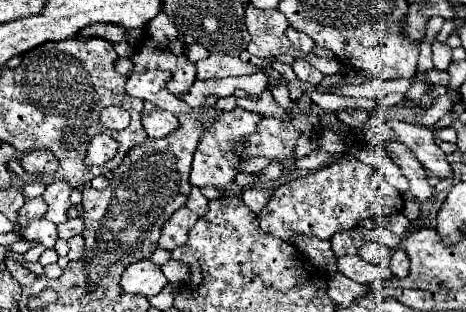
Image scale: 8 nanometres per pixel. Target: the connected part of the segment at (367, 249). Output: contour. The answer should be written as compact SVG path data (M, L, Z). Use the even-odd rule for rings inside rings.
M368 241L360 247L358 255L372 263L372 265L380 265L380 267L388 267L390 265L390 255L392 255L392 249L388 249L386 245L382 243L376 243L376 241Z

